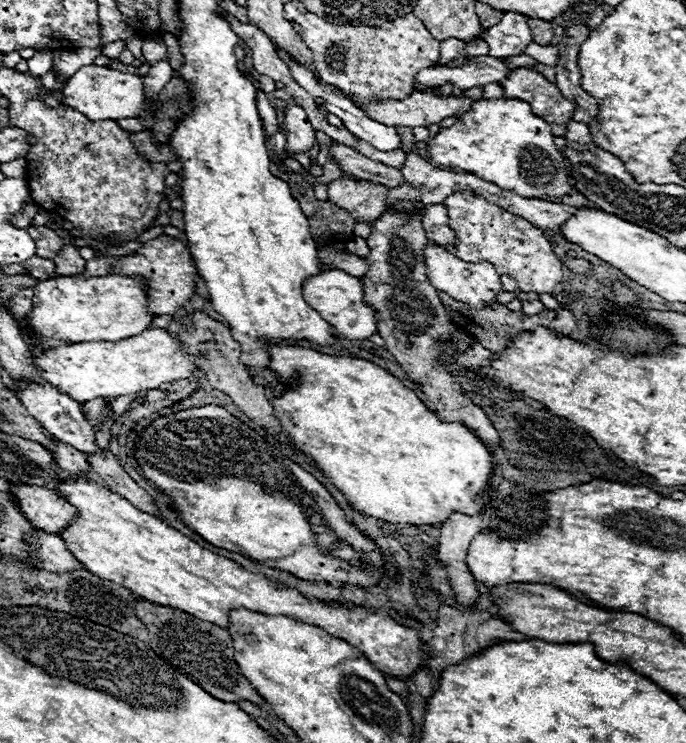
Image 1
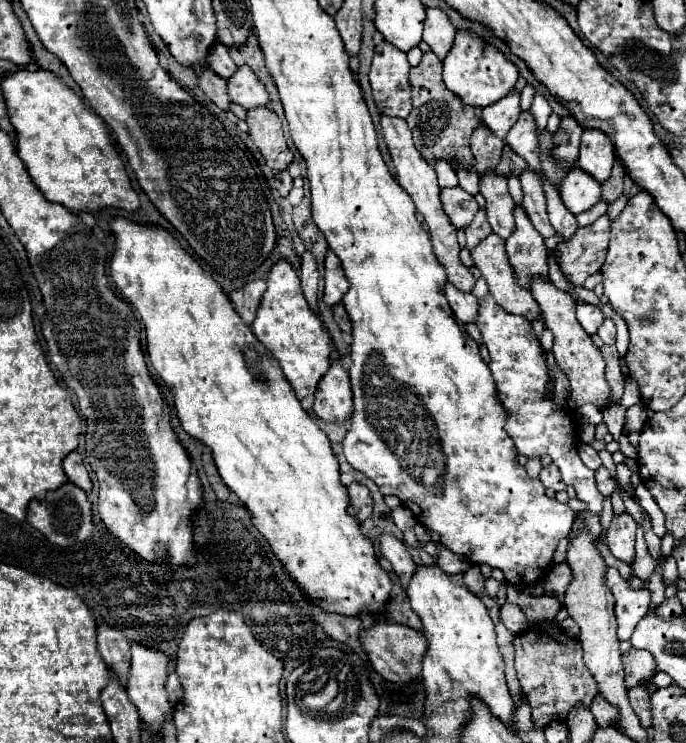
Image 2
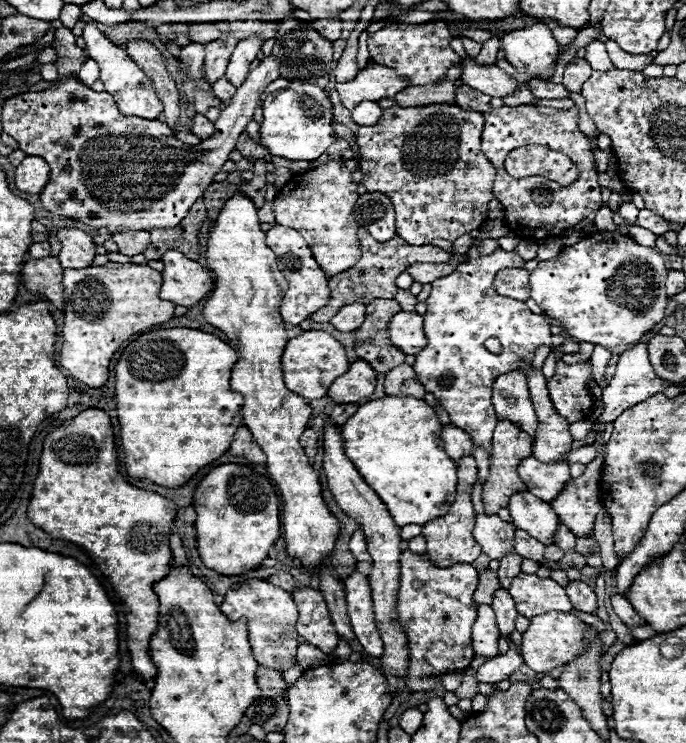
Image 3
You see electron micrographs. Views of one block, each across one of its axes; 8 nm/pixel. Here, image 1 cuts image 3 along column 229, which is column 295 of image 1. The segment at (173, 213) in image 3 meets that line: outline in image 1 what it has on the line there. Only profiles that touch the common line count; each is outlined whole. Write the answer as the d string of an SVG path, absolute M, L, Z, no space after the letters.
M288 106L286 108L284 132L286 132L286 154L288 156L312 150L314 128L310 126L306 112L300 106Z

